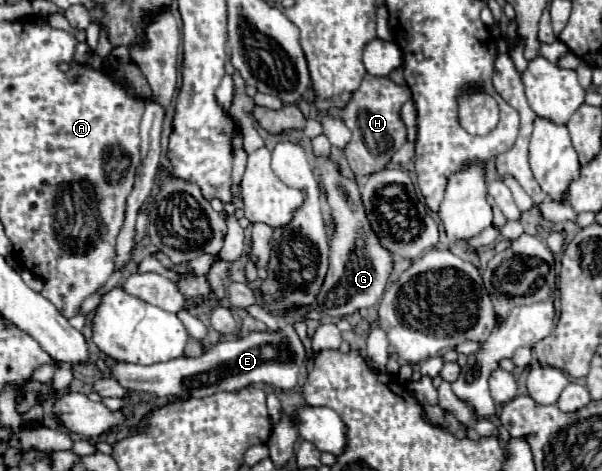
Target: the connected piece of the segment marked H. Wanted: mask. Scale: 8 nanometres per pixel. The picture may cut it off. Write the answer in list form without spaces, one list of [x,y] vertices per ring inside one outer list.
[[[365,74],[361,86],[351,94],[345,106],[329,108],[327,114],[331,118],[339,118],[351,130],[351,142],[345,146],[345,156],[355,172],[355,176],[369,176],[383,170],[393,152],[397,152],[407,140],[407,128],[401,120],[401,106],[411,98],[411,90],[407,86],[399,86],[391,82],[387,76],[371,76]]]

